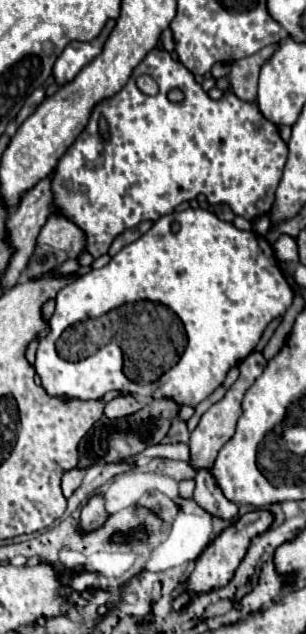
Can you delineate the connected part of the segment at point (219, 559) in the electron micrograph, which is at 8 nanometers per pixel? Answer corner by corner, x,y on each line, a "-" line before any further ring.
253,511
253,513
247,513
247,515
239,517
239,521
237,521
235,525
227,527
227,529
203,551
203,555
197,559
193,571
189,573
187,581
183,583
185,591
187,591
187,593
209,593
209,591
215,591
215,589
219,589
219,587
225,587
225,585
231,581
231,577
233,577
235,569
239,567
241,559
245,557
245,551
247,551
249,543
253,541
253,537
265,533
265,531
271,527
271,523
273,523
273,515
271,515
269,511

